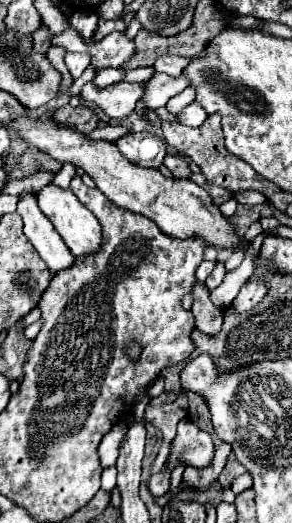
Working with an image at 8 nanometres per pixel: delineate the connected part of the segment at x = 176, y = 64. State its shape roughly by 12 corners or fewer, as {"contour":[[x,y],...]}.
{"contour":[[206,51],[194,57],[164,55],[154,63],[154,73],[178,77],[184,67],[202,57]]}

